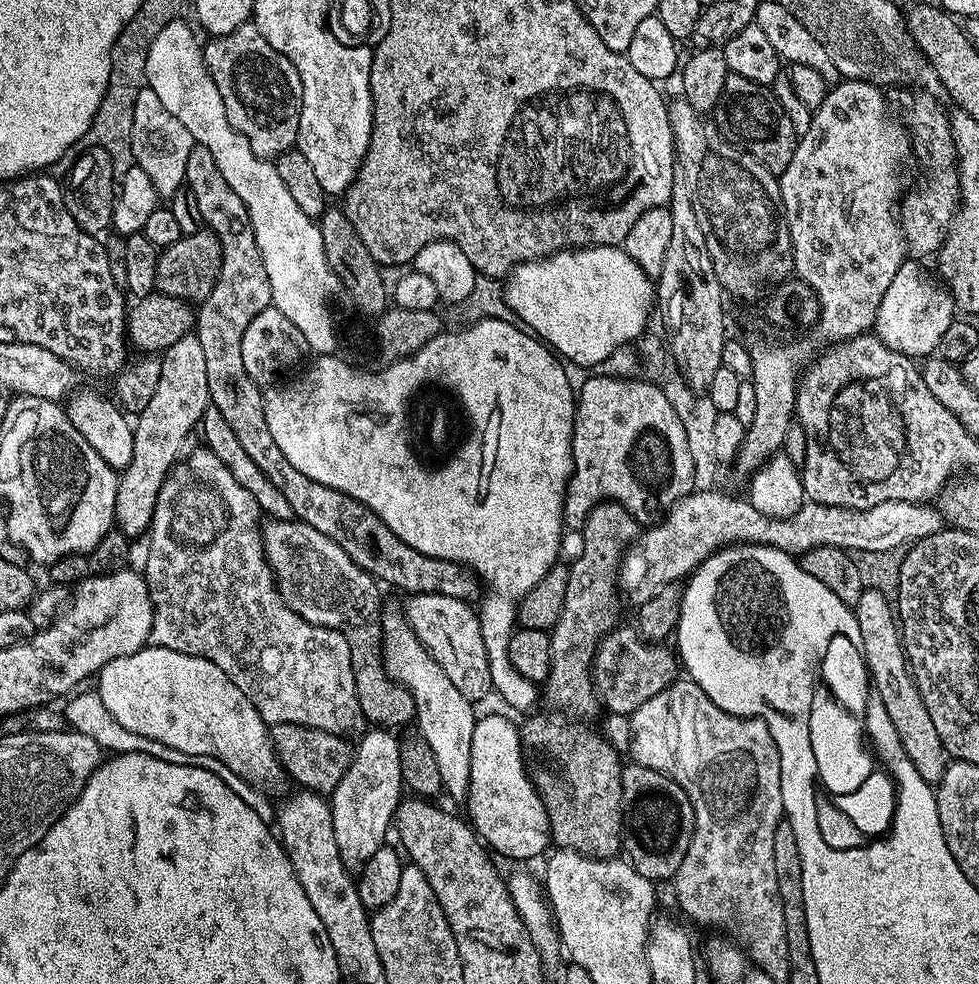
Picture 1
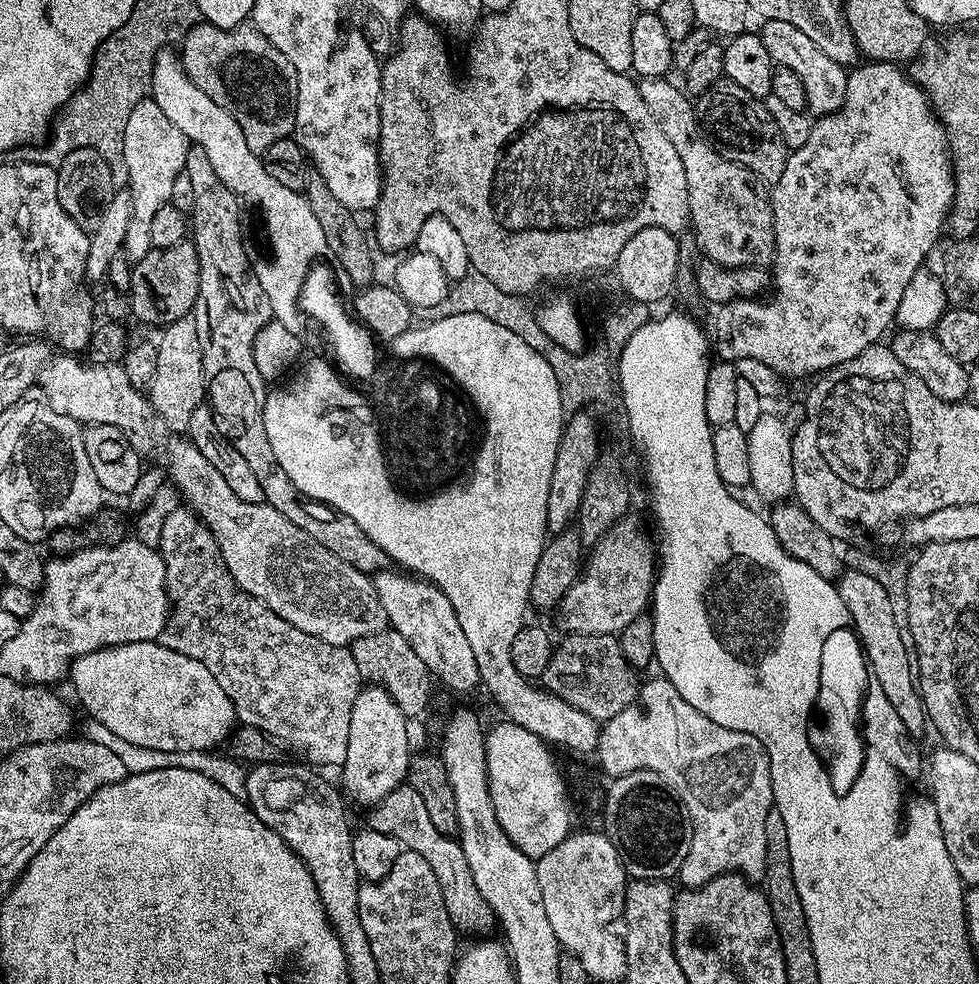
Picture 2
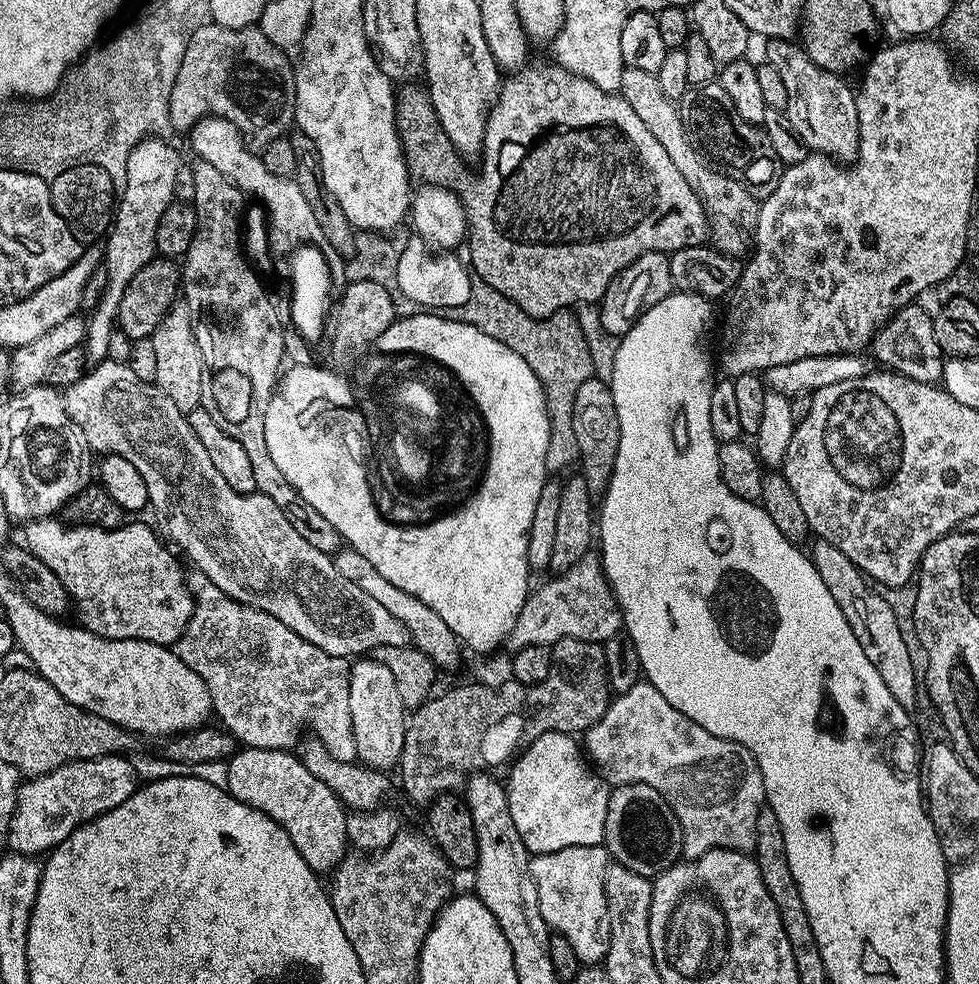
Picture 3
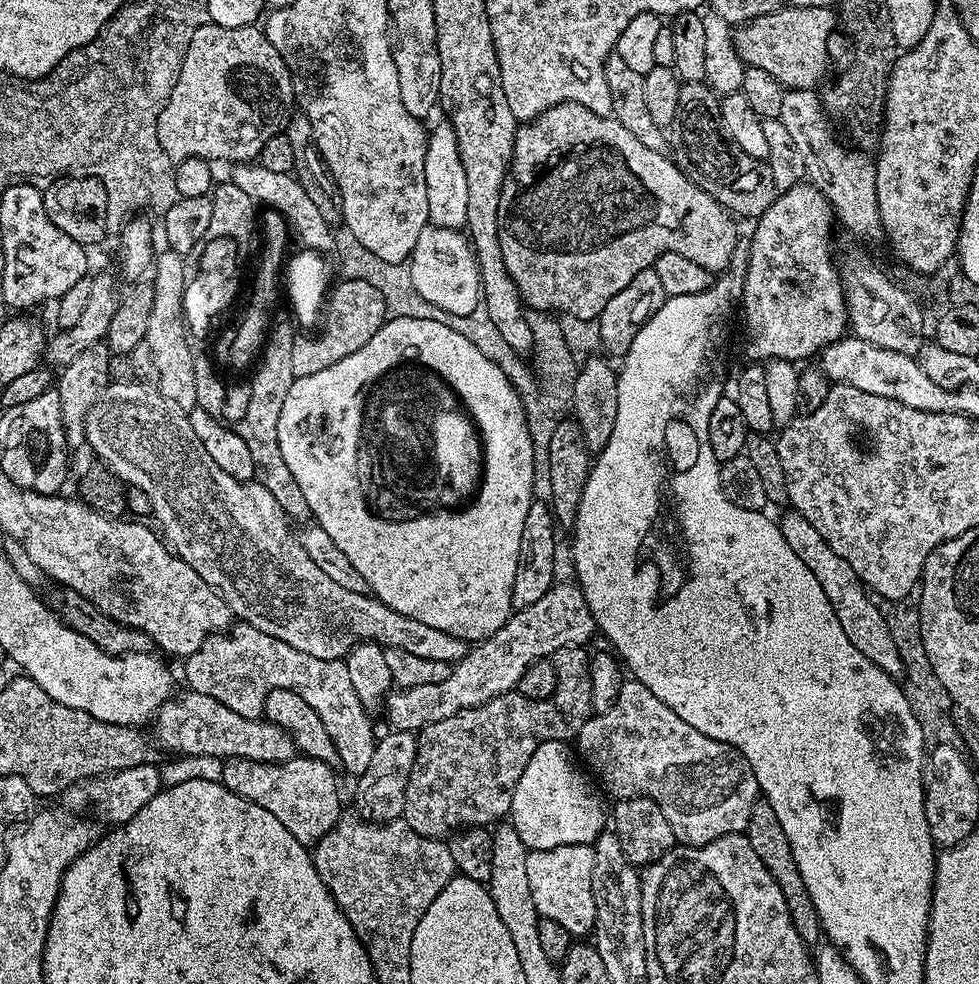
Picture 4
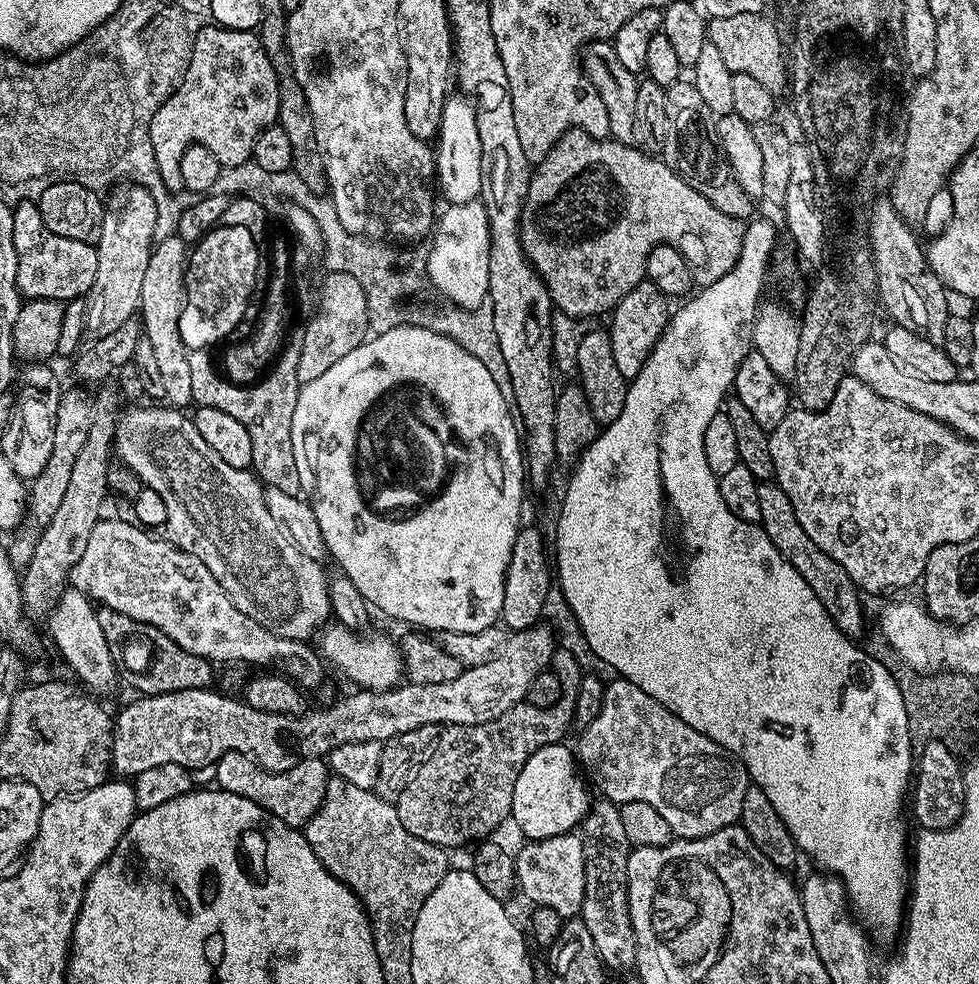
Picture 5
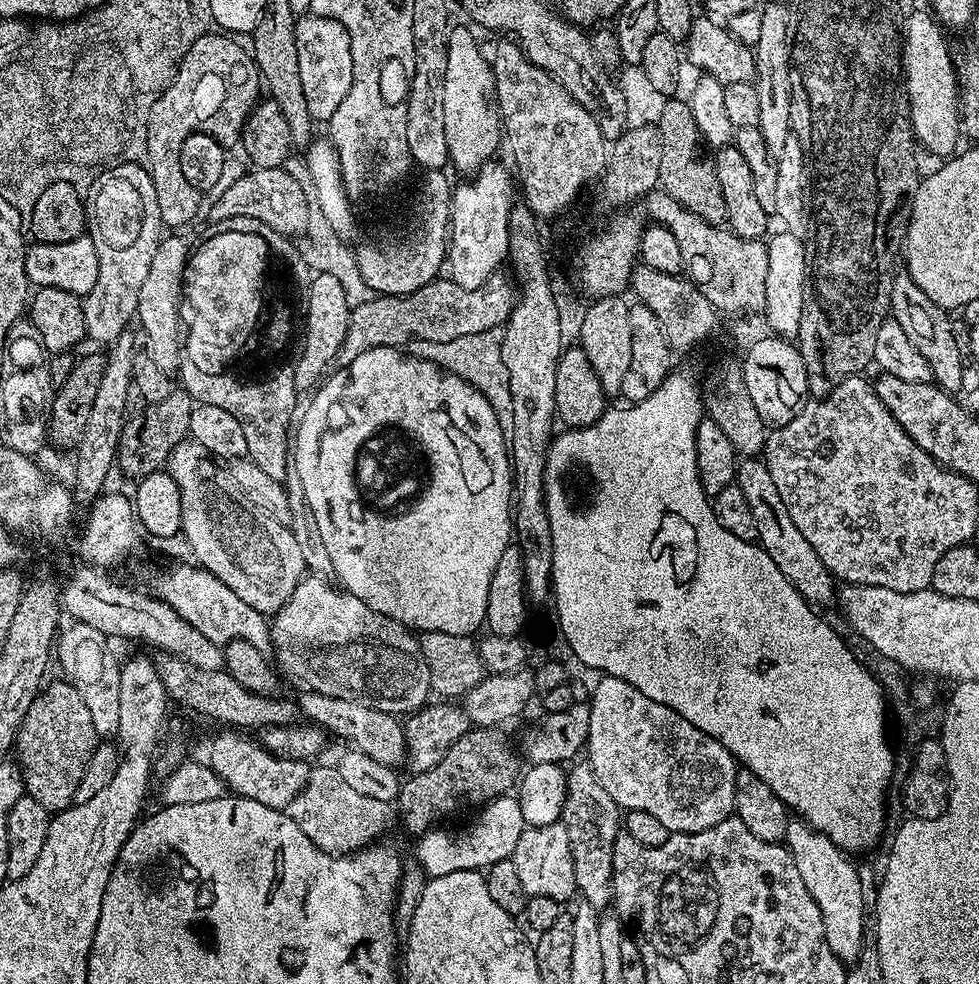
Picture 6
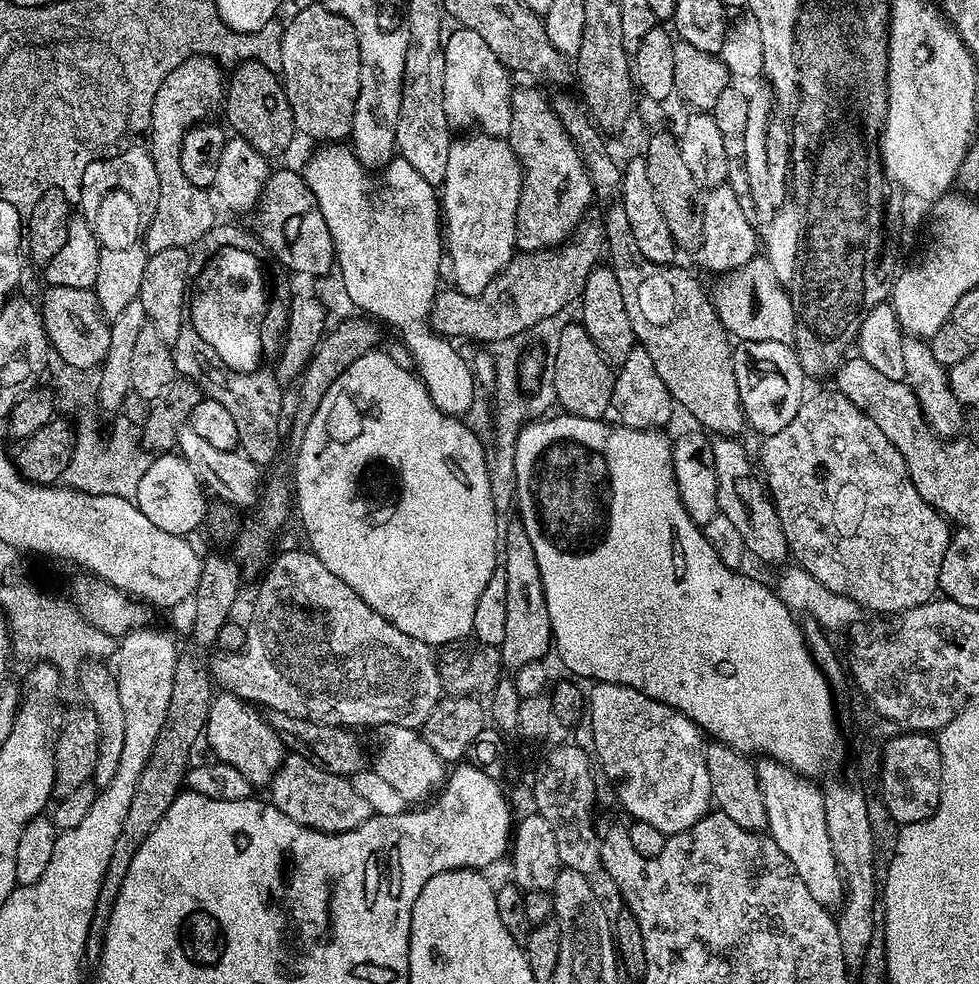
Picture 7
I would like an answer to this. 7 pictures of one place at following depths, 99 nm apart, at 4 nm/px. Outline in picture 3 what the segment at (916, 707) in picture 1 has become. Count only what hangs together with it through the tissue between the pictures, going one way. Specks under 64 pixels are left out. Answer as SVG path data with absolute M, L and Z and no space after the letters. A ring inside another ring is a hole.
M817 539L815 543L812 552L810 551L811 562L822 577L822 582L826 582L826 590L834 594L838 610L846 612L846 622L850 622L854 638L858 638L862 650L866 650L866 658L870 658L870 662L874 662L874 670L882 674L882 682L886 682L890 694L894 694L894 702L898 702L898 706L903 708L915 709L918 704L916 695L919 692L921 695L922 688L921 685L920 688L916 685L918 676L914 672L913 663L910 662L905 639L898 630L897 619L890 610L886 596L875 592L877 589L869 583L863 572L857 570L854 562L850 562L850 558L846 558L846 554L838 550L838 546L822 539ZM848 604L852 604L852 608Z

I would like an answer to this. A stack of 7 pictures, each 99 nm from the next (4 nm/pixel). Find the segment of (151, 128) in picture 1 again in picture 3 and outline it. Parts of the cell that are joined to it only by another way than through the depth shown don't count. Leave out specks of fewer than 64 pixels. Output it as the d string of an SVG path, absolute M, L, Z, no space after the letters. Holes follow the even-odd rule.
M146 136L140 140L124 161L124 190L120 192L112 227L106 236L108 242L104 245L107 286L87 321L84 347L87 361L92 364L100 363L109 357L112 332L115 333L116 330L126 286L142 266L155 259L159 219L166 212L166 207L175 199L174 177L182 166L182 160L166 141L154 137Z

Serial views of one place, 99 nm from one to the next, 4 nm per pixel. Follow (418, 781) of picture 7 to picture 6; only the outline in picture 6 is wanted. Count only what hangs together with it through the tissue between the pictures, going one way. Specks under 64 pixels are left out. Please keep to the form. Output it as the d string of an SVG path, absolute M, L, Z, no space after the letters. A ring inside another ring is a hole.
M304 694L304 697L299 697L298 703L302 709L303 715L305 717L307 717L307 719L309 721L315 722L317 725L319 725L319 727L325 729L325 730L333 730L333 732L338 735L341 736L342 739L344 740L349 740L351 745L351 747L353 749L355 749L355 751L361 752L362 754L366 754L367 756L369 756L374 762L380 762L382 764L382 766L386 766L387 768L393 768L395 769L397 767L397 763L400 760L403 761L405 759L406 753L404 751L404 725L403 723L401 723L401 721L399 719L397 719L397 717L395 715L393 715L393 713L390 712L379 712L377 708L373 708L359 700L338 700L335 699L332 696L317 696L315 694Z

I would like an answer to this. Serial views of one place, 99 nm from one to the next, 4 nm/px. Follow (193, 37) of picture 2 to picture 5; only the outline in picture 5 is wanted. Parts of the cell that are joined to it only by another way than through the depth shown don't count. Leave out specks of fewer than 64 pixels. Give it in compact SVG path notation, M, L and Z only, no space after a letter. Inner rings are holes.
M207 27L204 28L196 35L196 41L194 42L194 50L190 54L190 66L186 70L184 77L180 79L180 85L178 85L172 94L166 98L166 102L162 102L162 106L158 106L158 110L154 114L154 118L150 122L148 127L148 137L150 138L150 146L154 150L154 162L158 166L158 174L162 178L162 182L168 189L169 193L179 192L180 189L176 187L179 184L182 188L184 183L182 182L182 174L176 176L176 169L180 167L182 162L182 154L192 144L201 144L206 146L206 150L210 150L210 154L214 154L214 158L218 158L218 162L221 165L229 164L230 166L236 166L238 163L246 162L252 159L252 147L255 144L255 140L259 135L272 125L275 125L278 121L278 94L280 93L280 76L278 70L273 67L272 60L266 54L266 50L262 46L259 35L255 31L243 32L242 30L234 30L233 28L221 28L221 27Z

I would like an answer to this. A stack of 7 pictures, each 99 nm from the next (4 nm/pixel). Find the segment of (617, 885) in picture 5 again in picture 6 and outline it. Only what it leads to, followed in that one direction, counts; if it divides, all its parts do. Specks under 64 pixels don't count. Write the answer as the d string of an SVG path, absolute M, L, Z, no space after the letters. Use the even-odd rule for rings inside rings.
M578 762L572 767L567 773L560 822L566 826L570 839L576 889L585 903L600 912L613 901L613 850L617 834L622 828L622 809L606 793L587 763Z

